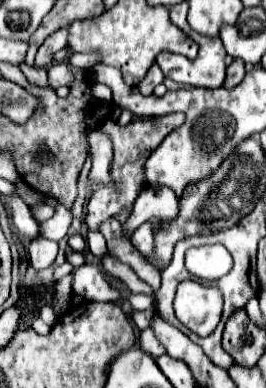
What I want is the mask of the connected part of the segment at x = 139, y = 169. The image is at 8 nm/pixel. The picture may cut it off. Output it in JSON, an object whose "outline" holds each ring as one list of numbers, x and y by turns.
{"outline":[[169,113,163,117,153,117,153,119,135,119,125,127,119,127,115,121,105,119,99,125,99,131,103,131,111,143,113,143,113,163,111,163,111,181,115,191,109,191,109,185,97,185,97,189,93,191,89,205,87,205,87,217,85,223,89,229,99,229,99,225,109,219,111,215,125,211,129,207,133,207,133,201,137,199,139,191,145,185,145,175,143,175,143,165,145,159,159,147,159,143,165,139,167,133,171,133,175,127,179,127,183,123,183,113]]}

